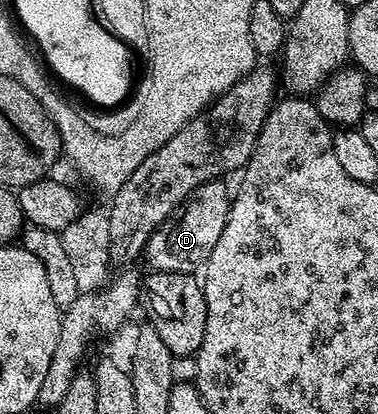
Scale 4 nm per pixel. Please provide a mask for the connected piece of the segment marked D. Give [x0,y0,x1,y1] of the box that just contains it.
[144,179,231,273]

